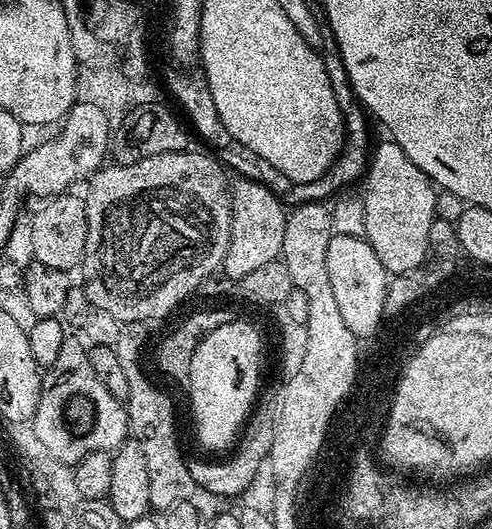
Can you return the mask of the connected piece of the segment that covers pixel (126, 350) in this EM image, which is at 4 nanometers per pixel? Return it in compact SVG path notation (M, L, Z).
M120 333L114 346L121 368L125 368L125 377L129 379L129 396L125 399L127 425L130 437L141 444L145 452L145 464L149 464L149 500L151 510L162 512L173 508L173 504L188 501L197 487L189 472L183 450L179 447L179 434L175 431L175 410L171 402L143 375L143 366L139 363L139 346L127 335Z

